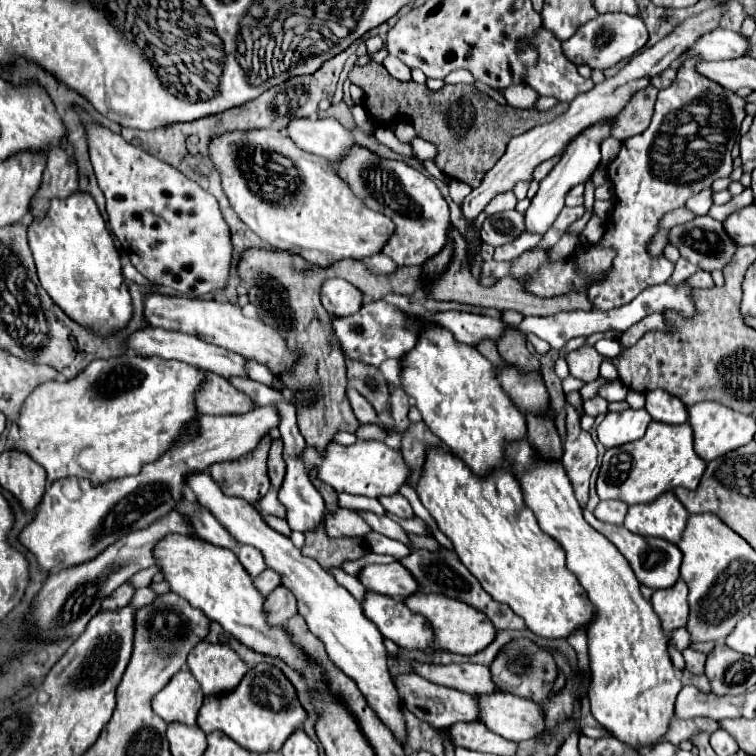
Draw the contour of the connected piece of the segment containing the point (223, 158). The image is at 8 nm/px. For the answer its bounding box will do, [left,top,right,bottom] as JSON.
[209,117,395,267]

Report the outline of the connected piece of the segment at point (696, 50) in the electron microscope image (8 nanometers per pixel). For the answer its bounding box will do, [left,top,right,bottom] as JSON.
[679,29,749,63]

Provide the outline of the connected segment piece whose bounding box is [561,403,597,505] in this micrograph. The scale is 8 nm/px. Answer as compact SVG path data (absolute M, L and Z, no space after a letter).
M565 403L567 413L567 441L563 465L569 473L569 479L575 487L575 497L581 505L589 501L589 477L597 465L597 447L587 431L581 429L581 415L573 409L571 403Z

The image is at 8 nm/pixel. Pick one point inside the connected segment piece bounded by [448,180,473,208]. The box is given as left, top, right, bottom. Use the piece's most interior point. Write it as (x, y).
(458, 190)

